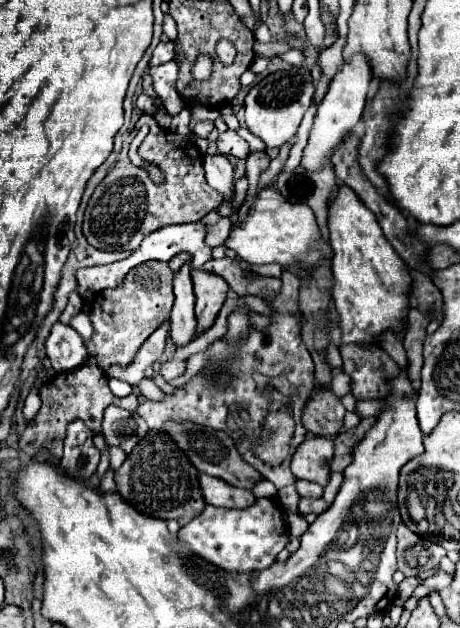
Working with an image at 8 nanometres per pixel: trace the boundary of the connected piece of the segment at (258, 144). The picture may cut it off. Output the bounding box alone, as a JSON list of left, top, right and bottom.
[238,127,266,153]

